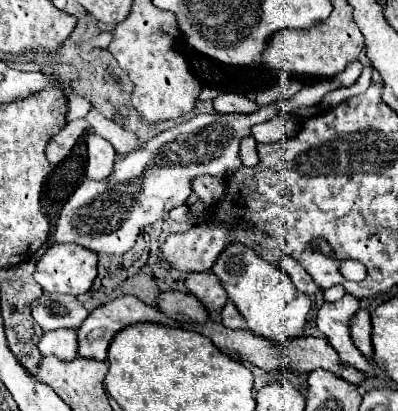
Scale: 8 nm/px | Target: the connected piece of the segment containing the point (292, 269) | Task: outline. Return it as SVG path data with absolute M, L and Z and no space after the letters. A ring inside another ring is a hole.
M282 258L280 260L280 266L290 274L294 286L304 292L304 294L316 294L318 292L318 286L316 282L312 280L312 276L294 260L294 258Z

